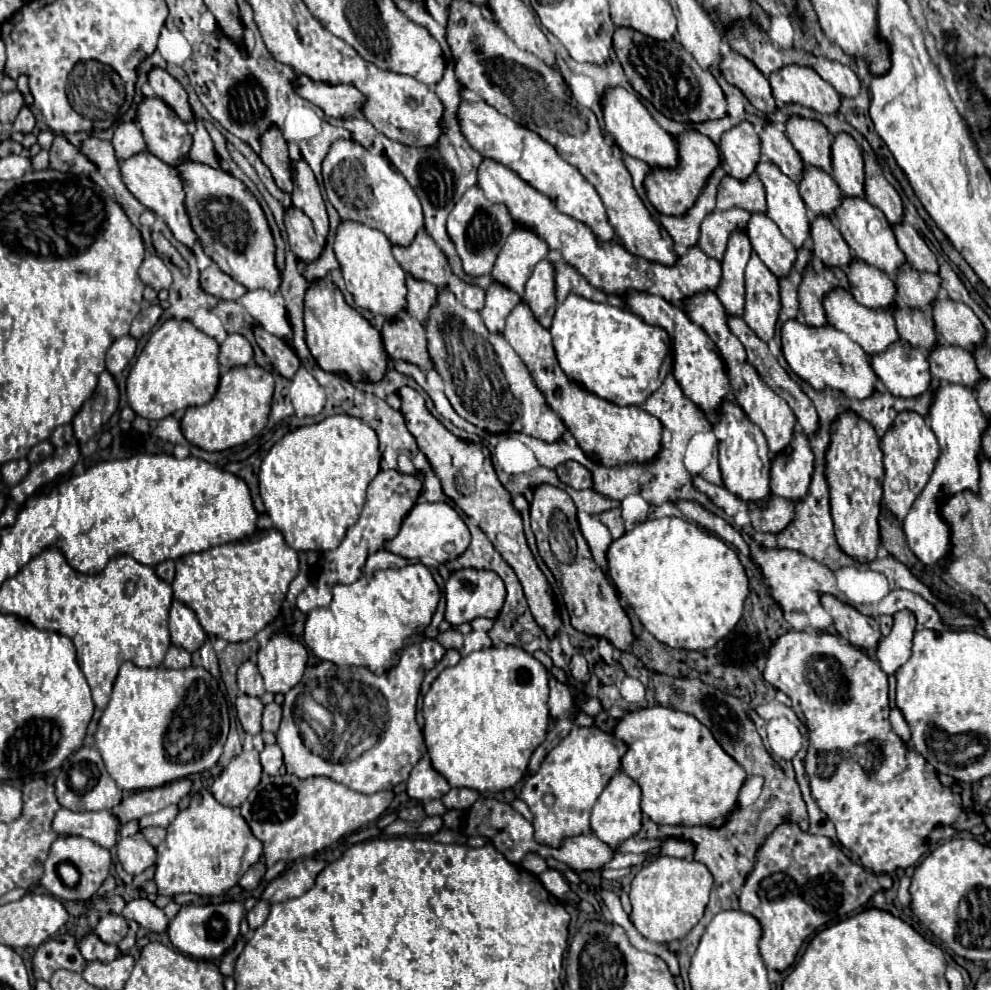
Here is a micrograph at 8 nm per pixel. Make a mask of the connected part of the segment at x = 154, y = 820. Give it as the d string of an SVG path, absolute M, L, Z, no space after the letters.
M168 806L168 808L164 808L164 810L156 812L156 814L144 816L144 818L140 818L140 820L138 820L140 830L142 830L142 828L146 828L146 826L162 826L162 828L166 828L166 826L174 820L176 812L178 812L178 808L176 808L176 806Z

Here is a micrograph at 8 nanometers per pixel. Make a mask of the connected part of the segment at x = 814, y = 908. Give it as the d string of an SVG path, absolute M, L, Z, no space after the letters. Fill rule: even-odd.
M782 824L778 826L764 842L756 856L756 866L746 878L742 892L740 892L740 910L746 914L752 914L758 918L762 926L762 938L760 938L760 956L766 964L768 970L786 970L794 964L796 954L802 946L802 942L814 934L820 926L832 922L832 920L842 920L850 912L854 912L860 906L866 906L866 902L872 898L874 892L888 888L890 878L888 876L878 876L870 870L864 870L862 866L854 864L830 838L826 836L814 836L808 832L802 832L796 824ZM766 894L768 894L768 922L764 914L766 906Z

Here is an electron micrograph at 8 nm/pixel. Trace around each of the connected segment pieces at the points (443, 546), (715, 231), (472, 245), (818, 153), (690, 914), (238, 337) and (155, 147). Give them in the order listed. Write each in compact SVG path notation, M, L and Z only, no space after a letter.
M419 500L418 504L406 514L400 532L388 542L384 542L384 548L408 560L432 556L438 564L444 564L460 556L468 548L468 544L470 544L470 532L464 520L460 518L460 514L452 506L444 502L420 502Z
M732 208L728 212L714 210L702 222L698 248L704 254L708 254L710 258L722 260L730 234L734 230L746 230L748 218L750 218L750 214L744 212L744 210L738 210L738 208Z
M478 186L468 188L448 216L448 236L456 246L464 272L472 278L490 274L494 260L512 230L514 230L514 222L506 210L506 206L488 202L484 192Z
M790 118L788 138L796 152L802 156L804 164L816 166L826 174L832 172L832 134L816 120Z
M668 856L648 860L634 876L632 888L628 892L632 902L632 914L630 914L632 924L650 942L662 944L682 940L704 916L712 882L714 882L712 874L700 862Z
M230 334L220 344L220 364L224 368L244 366L252 360L252 346L242 334Z
M146 98L138 106L138 126L150 154L168 166L180 166L192 148L194 126L182 122L160 98Z

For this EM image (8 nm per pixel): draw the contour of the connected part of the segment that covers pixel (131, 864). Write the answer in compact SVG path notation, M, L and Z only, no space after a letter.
M140 832L128 838L120 838L116 844L116 852L118 862L130 876L136 876L156 864L156 850L146 842Z

